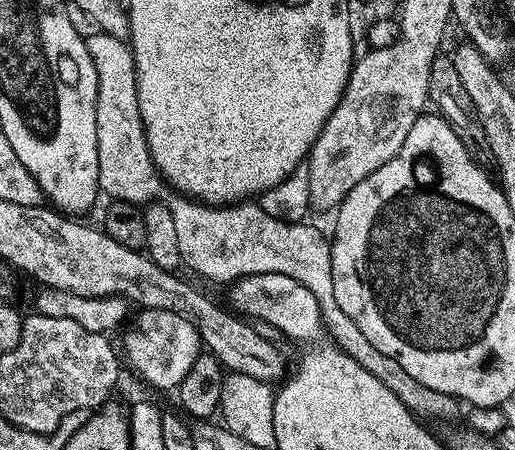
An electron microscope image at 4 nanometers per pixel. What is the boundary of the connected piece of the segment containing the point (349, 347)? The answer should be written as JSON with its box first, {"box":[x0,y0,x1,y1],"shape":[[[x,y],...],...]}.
{"box":[87,33,462,421],"shape":[[[95,33],[87,37],[90,59],[94,59],[94,71],[98,71],[98,103],[96,104],[96,130],[98,131],[98,183],[100,192],[112,201],[125,201],[131,205],[146,206],[153,203],[163,203],[174,215],[174,228],[178,234],[178,247],[182,247],[182,262],[185,266],[189,265],[200,277],[205,277],[208,281],[228,281],[235,283],[241,277],[250,275],[262,275],[263,273],[273,273],[274,275],[290,275],[310,295],[318,299],[320,313],[324,317],[324,328],[329,337],[346,351],[356,363],[366,367],[374,379],[379,379],[381,383],[386,383],[402,403],[417,417],[429,419],[437,417],[440,421],[452,421],[456,416],[461,416],[462,405],[459,400],[450,395],[442,395],[438,391],[433,391],[431,387],[426,387],[418,383],[418,379],[410,376],[400,364],[390,359],[390,355],[382,355],[366,335],[358,328],[358,323],[338,307],[338,299],[334,299],[334,275],[332,274],[332,243],[327,236],[323,237],[314,226],[309,223],[286,223],[274,219],[274,215],[266,215],[262,211],[259,203],[237,203],[234,205],[206,205],[198,201],[193,201],[190,197],[185,197],[182,193],[173,191],[168,182],[161,177],[157,171],[155,163],[146,143],[144,134],[144,124],[142,115],[138,107],[138,87],[136,86],[136,68],[134,67],[134,55],[129,44],[120,39],[114,39],[114,35],[105,33]]]}

